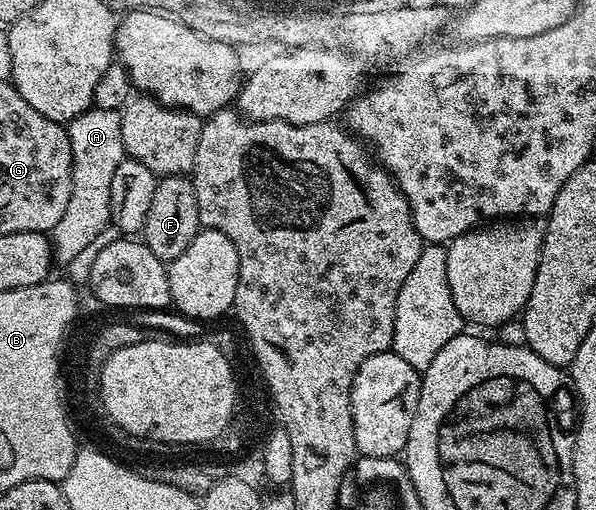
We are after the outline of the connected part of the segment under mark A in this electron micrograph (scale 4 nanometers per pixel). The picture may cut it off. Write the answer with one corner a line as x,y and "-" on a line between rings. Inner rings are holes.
91,107
75,120
69,121
66,133
72,142
72,198
68,198
68,210
52,233
52,256
59,265
72,262
91,242
96,242
102,232
111,227
110,199
112,177
116,166
127,159
124,142
120,138
121,111
113,112

